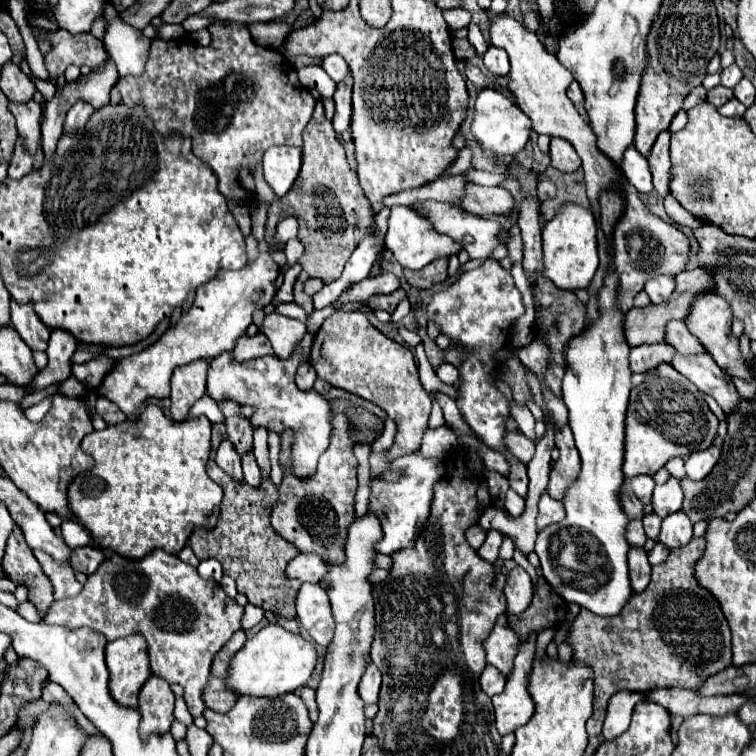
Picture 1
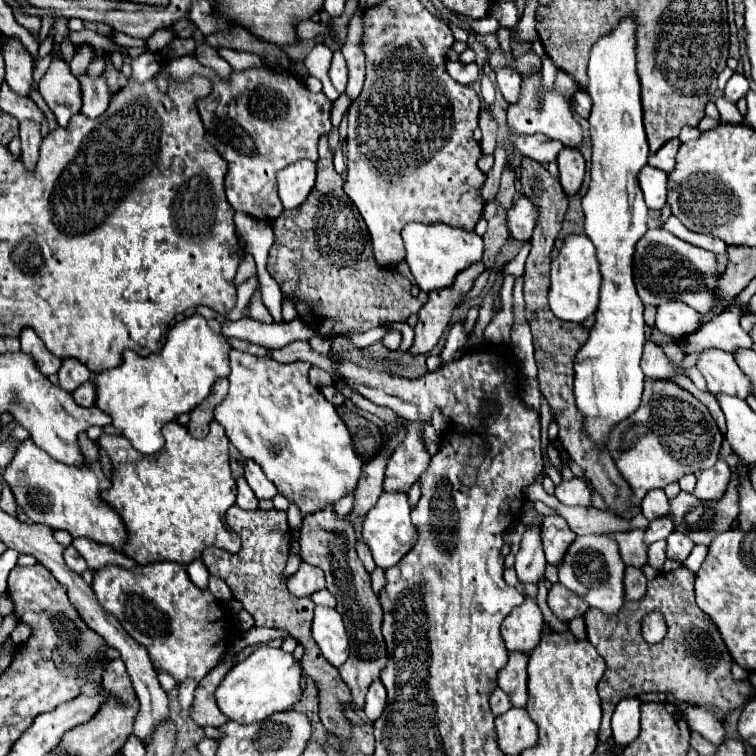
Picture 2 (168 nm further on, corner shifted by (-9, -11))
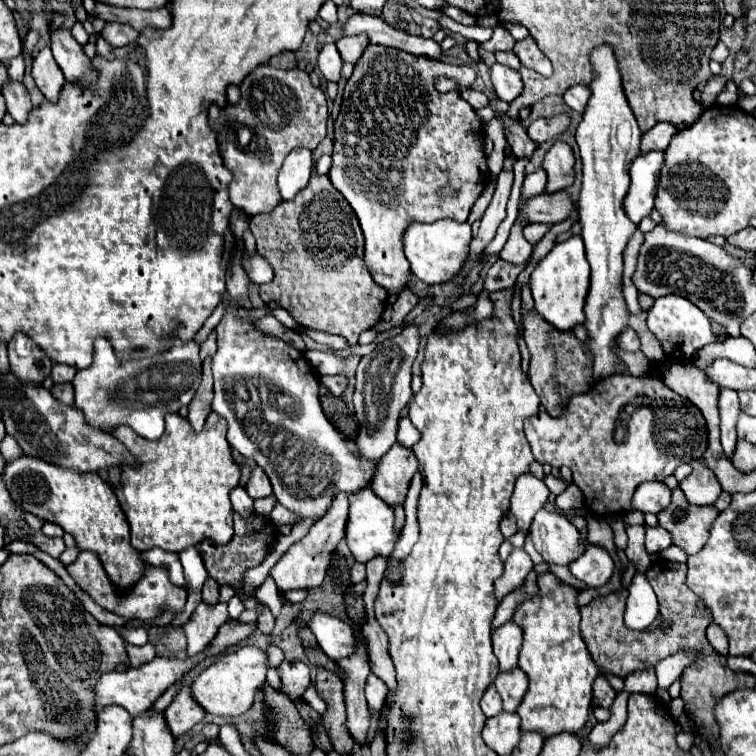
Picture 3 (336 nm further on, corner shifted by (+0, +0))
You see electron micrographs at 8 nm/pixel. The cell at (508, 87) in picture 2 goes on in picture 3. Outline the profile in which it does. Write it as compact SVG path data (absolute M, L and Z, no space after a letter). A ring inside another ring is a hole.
M493 64L491 66L491 82L495 86L497 96L507 104L511 104L523 92L521 74L513 68L503 66L503 64Z

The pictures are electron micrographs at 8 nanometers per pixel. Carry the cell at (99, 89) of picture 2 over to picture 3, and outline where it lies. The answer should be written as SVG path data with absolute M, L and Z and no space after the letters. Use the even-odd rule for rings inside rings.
M49 24L49 34L51 34L51 50L53 56L63 70L65 78L69 82L77 80L83 84L95 82L95 72L89 64L89 58L83 52L83 46L71 36L71 30L67 28L53 28Z

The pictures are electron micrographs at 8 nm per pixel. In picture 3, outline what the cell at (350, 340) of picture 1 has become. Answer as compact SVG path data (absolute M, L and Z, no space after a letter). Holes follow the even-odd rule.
M393 444L377 466L377 474L371 482L371 490L383 502L395 508L397 504L405 502L411 478L417 472L417 468L419 464L415 460L413 450L403 448L401 444Z

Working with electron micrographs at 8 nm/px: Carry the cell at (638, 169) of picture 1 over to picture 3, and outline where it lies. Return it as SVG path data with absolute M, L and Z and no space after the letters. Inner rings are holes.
M661 150L639 156L631 164L631 186L623 198L623 210L633 224L639 224L653 210L653 198L659 184L659 172L665 162Z

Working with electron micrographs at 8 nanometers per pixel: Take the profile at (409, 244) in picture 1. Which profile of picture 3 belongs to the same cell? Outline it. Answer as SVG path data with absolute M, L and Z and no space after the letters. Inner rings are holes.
M443 218L431 224L411 224L403 236L405 256L411 264L411 272L427 284L447 284L453 282L461 270L465 260L469 258L469 242L471 242L471 224L455 222L451 218Z

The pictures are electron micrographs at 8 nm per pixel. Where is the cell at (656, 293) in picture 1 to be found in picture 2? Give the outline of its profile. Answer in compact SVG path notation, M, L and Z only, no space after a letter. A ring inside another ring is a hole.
M666 301L658 305L656 327L674 339L684 339L700 329L700 313L680 301Z

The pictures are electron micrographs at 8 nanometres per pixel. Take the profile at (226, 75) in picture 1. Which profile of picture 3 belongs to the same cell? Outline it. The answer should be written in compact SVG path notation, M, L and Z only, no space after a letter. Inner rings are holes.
M269 64L257 66L241 84L241 102L237 106L225 106L225 110L219 112L221 118L209 120L211 128L217 132L219 150L223 156L225 166L233 174L233 182L229 184L229 198L233 206L247 216L271 212L279 202L281 194L277 188L277 174L285 160L285 156L295 148L309 148L313 150L325 136L327 136L327 96L321 92L321 88L315 88L309 80L309 74L295 68L295 70L277 70Z

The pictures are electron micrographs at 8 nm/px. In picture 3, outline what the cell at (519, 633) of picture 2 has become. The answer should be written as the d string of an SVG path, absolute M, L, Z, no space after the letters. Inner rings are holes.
M515 622L503 624L493 632L493 652L499 660L499 672L509 672L517 668L517 654L523 630Z

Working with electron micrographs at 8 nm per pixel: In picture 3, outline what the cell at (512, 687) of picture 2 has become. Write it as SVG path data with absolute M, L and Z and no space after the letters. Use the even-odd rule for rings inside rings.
M515 668L515 672L499 674L495 680L495 688L503 698L503 710L517 712L517 706L521 704L527 692L527 678L523 676L521 668Z

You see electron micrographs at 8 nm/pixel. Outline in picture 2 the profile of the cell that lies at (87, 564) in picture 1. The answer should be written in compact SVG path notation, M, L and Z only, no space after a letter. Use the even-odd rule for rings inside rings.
M66 547L66 551L64 551L64 561L66 561L66 565L70 567L70 571L74 571L74 573L78 573L78 575L82 575L82 573L88 569L84 557L82 557L74 547Z

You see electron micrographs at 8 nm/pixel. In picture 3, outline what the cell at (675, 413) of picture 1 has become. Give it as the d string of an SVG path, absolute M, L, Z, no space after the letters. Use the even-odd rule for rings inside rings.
M617 374L599 380L591 386L591 390L583 394L575 394L575 398L569 400L565 412L559 416L539 412L527 418L525 436L537 462L551 464L553 468L571 468L573 482L583 492L585 508L599 516L631 512L631 498L641 482L663 480L671 476L679 464L699 460L707 448L705 420L695 404L675 394L657 378L635 378Z

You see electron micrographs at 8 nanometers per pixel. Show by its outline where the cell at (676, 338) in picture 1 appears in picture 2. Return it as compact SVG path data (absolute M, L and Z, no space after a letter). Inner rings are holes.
M704 349L698 355L696 367L704 375L712 395L718 395L720 391L724 391L746 399L752 391L748 377L736 365L732 353L726 353L720 349Z

